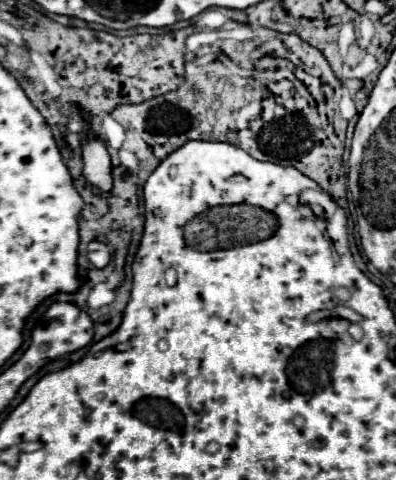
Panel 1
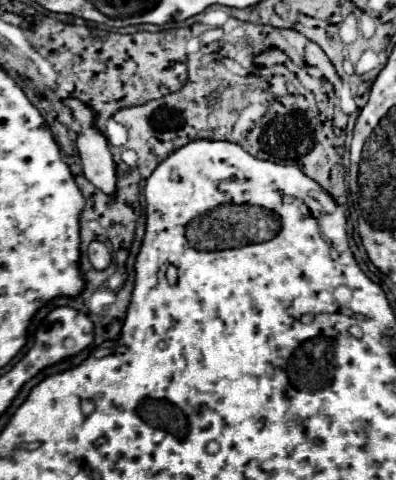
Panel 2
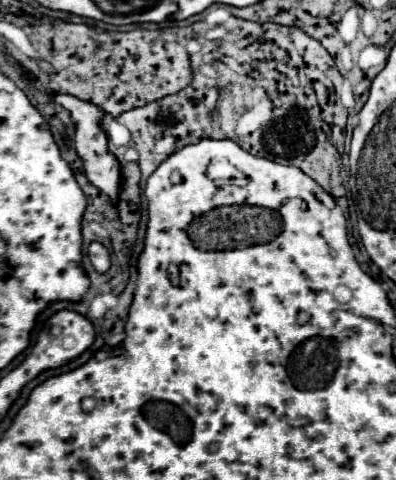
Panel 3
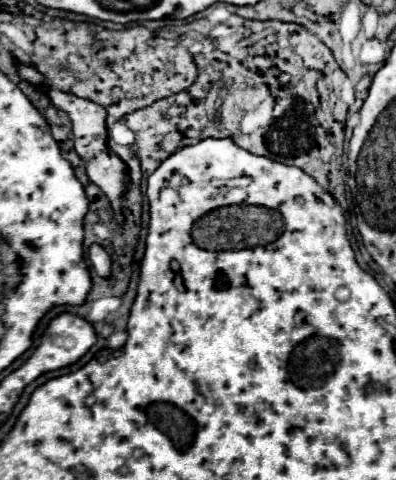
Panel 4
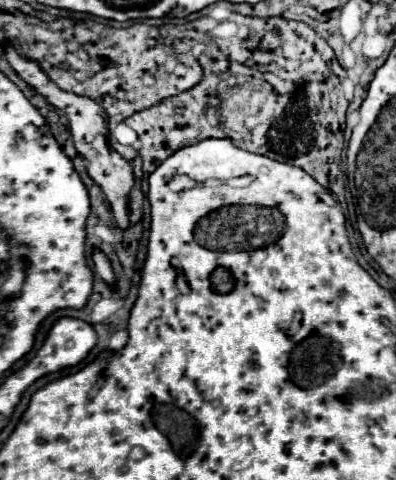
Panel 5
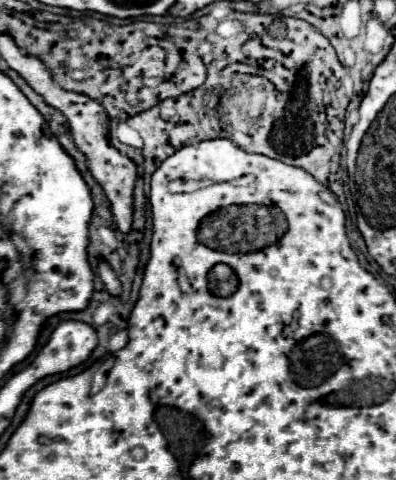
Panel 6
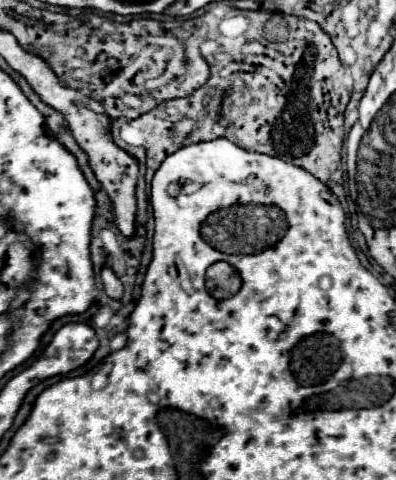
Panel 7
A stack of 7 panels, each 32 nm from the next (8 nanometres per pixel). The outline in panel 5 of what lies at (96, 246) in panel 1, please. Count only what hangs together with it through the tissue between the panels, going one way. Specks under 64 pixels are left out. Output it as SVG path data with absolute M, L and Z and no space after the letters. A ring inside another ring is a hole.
M94 248L94 250L92 250L92 260L94 260L94 272L96 272L96 275L110 287L115 287L117 278L113 272L110 260L108 260L108 256L106 256L102 250Z

